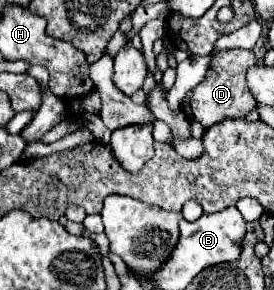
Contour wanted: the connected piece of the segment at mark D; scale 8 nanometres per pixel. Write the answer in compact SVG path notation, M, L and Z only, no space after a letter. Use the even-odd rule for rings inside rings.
M230 49L230 51L212 53L212 61L210 61L204 81L186 95L186 103L184 103L186 115L192 121L202 123L202 127L206 127L206 129L224 119L236 119L236 117L248 115L256 107L256 99L252 99L252 93L248 91L248 85L244 81L244 75L246 75L248 67L252 67L252 65L256 65L252 51Z

